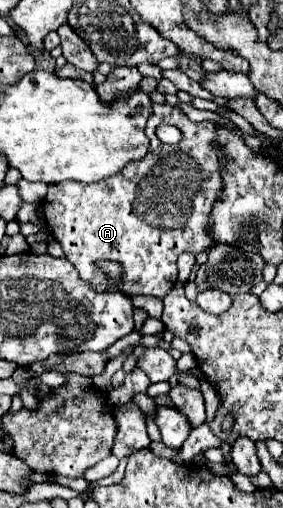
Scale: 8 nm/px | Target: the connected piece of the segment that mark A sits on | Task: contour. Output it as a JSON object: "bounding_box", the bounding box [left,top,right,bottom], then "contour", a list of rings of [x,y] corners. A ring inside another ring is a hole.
{"bounding_box":[43,104,227,298],"contour":[[[155,104],[153,106],[153,116],[149,118],[149,128],[145,130],[145,134],[151,138],[151,146],[149,146],[149,154],[143,158],[143,162],[137,162],[137,168],[133,170],[133,164],[127,166],[127,170],[123,170],[123,174],[115,174],[115,178],[105,178],[103,182],[95,182],[95,184],[87,184],[83,186],[81,182],[61,182],[61,184],[55,184],[55,186],[49,186],[49,192],[45,196],[45,202],[43,202],[43,210],[45,210],[45,218],[47,218],[47,226],[49,230],[53,232],[55,240],[61,244],[63,252],[65,252],[65,258],[79,270],[79,276],[83,280],[87,280],[95,288],[103,292],[103,290],[109,290],[111,288],[111,279],[107,276],[101,268],[99,268],[95,262],[97,260],[115,260],[121,264],[123,268],[123,292],[129,294],[129,296],[137,296],[137,294],[153,294],[157,298],[163,298],[177,282],[177,256],[183,254],[183,252],[205,252],[213,246],[213,236],[211,236],[211,208],[217,200],[217,194],[223,190],[223,178],[221,178],[221,166],[223,162],[227,162],[225,158],[219,158],[219,146],[217,146],[217,126],[213,122],[201,122],[201,124],[195,124],[187,118],[187,114],[179,108],[179,106],[169,106],[169,104]],[[159,122],[169,122],[169,124],[177,124],[177,128],[181,128],[183,132],[183,142],[181,144],[163,144],[157,134],[155,134],[155,128],[159,126]]]}

